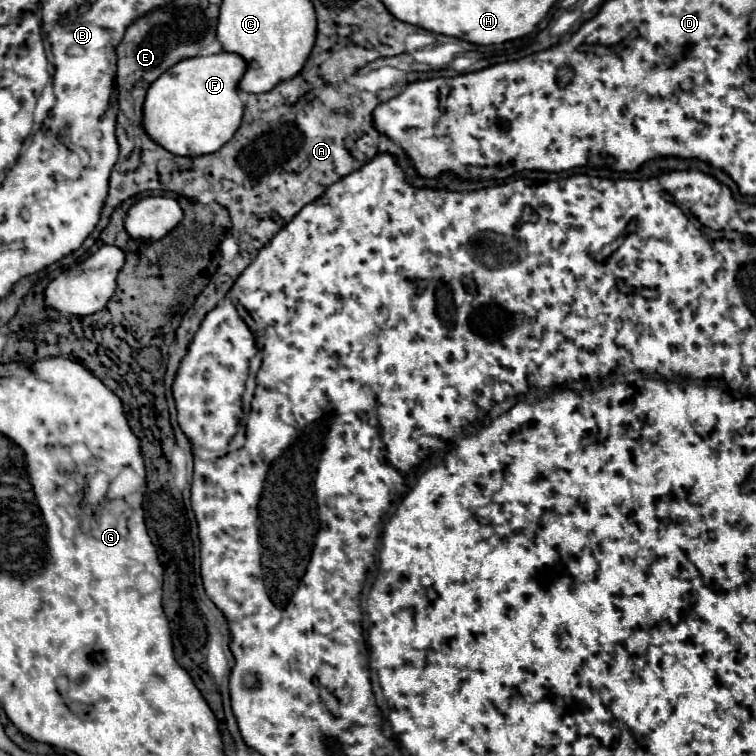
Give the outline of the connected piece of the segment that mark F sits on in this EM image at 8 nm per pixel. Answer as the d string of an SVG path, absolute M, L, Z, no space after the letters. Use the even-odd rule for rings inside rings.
M216 53L208 57L190 57L186 61L178 61L174 69L162 73L162 77L158 77L158 81L154 81L154 85L150 85L150 89L146 91L146 101L142 107L142 125L148 137L166 151L180 157L194 157L218 151L226 141L230 141L230 137L242 123L244 103L238 93L238 81L242 79L244 71L246 61L236 53Z

